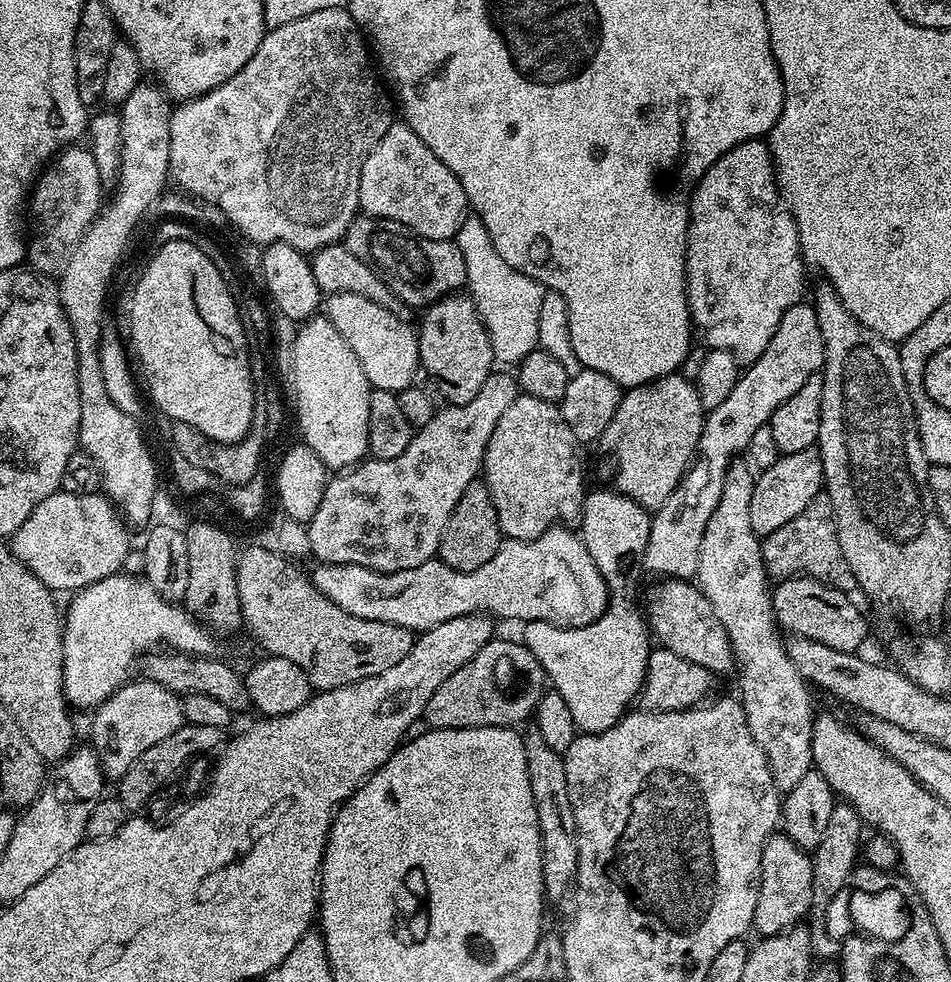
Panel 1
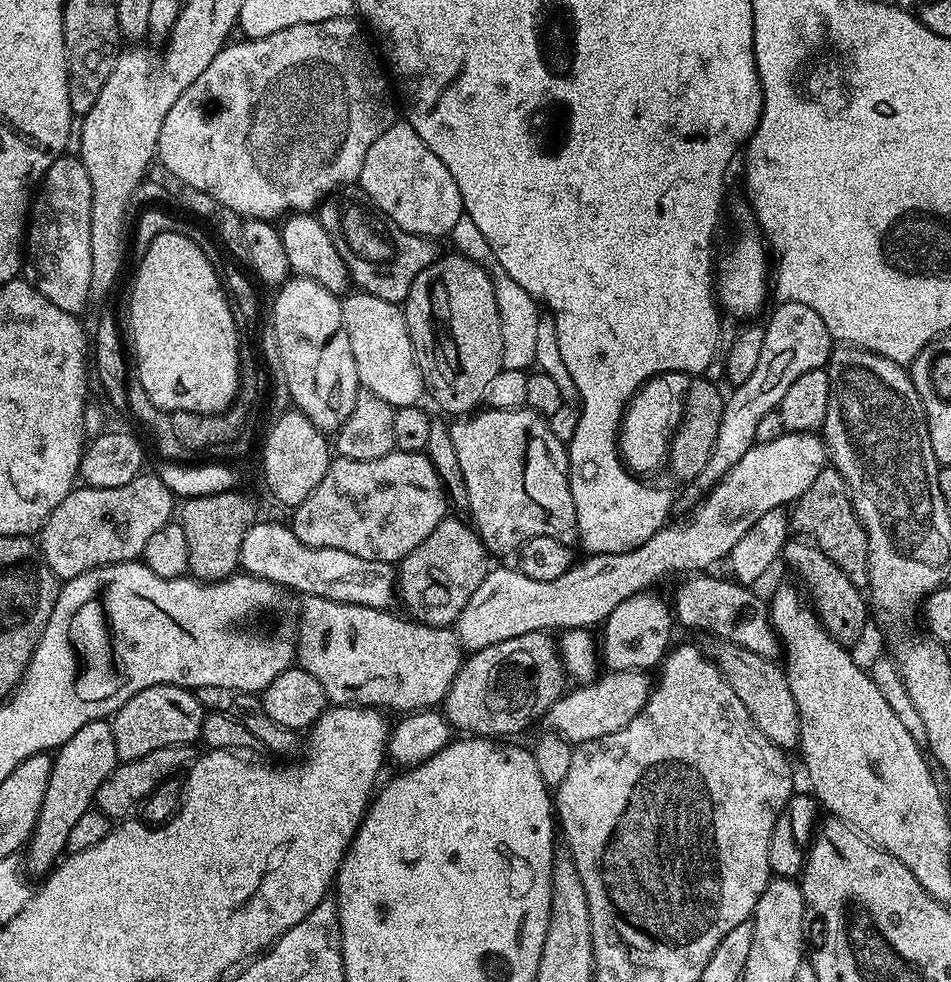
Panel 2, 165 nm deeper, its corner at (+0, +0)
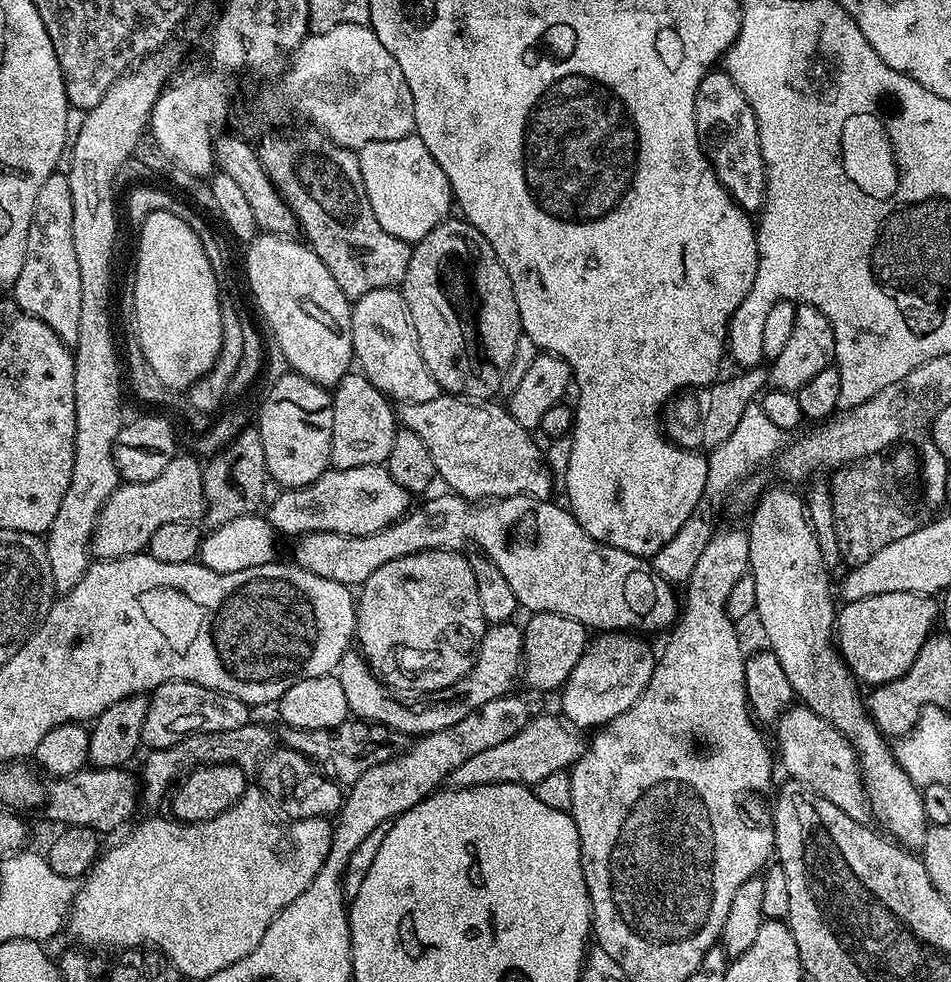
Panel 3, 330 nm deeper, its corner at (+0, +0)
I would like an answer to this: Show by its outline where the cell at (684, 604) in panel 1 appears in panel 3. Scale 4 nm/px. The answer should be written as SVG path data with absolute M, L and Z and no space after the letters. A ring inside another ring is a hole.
M799 702L785 707L779 716L780 721L776 724L776 744L780 747L779 763L780 760L784 763L785 770L800 783L797 785L834 802L834 806L838 806L838 810L842 810L850 818L863 821L864 812L866 816L866 797L860 778L859 761L852 745L832 724L826 723L821 716Z

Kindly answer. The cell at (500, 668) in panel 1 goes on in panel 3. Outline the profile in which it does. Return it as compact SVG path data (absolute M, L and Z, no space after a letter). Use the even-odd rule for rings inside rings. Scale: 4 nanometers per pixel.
M538 612L527 617L528 625L522 628L522 680L540 692L551 688L560 690L568 681L578 658L586 647L586 629L574 618L553 612Z

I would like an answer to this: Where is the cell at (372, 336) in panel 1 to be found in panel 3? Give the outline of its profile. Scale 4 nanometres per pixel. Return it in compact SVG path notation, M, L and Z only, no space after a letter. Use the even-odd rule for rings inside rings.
M396 288L370 290L370 294L359 297L352 304L352 354L359 371L364 373L379 392L383 392L393 401L417 404L430 402L434 397L441 395L442 390L438 382L432 377L422 358L422 350L418 346L418 334L414 330L414 322L410 318L410 310L404 301L403 291Z

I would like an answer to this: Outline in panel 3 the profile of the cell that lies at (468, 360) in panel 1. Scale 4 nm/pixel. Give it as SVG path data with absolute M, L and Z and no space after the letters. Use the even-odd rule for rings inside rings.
M449 218L430 234L415 241L410 266L402 285L404 301L410 310L414 330L418 334L418 346L430 374L445 393L457 398L471 398L480 402L492 398L512 371L514 350L522 335L518 302L498 254L482 238L473 224L463 218Z

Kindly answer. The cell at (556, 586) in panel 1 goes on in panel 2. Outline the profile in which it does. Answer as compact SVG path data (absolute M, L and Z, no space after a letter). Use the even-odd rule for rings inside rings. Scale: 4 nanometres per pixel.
M258 520L249 525L240 547L240 565L249 575L274 581L305 597L336 600L337 605L361 604L367 608L387 609L392 592L394 594L393 565L354 558L354 554L346 554L346 550L311 548L302 543L284 522Z

